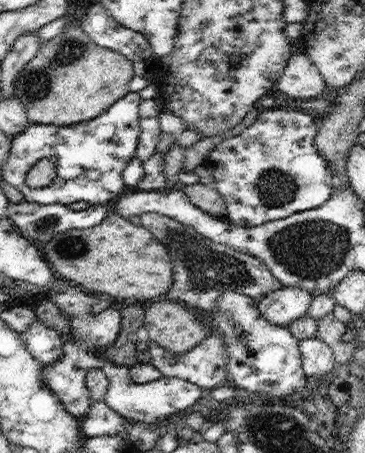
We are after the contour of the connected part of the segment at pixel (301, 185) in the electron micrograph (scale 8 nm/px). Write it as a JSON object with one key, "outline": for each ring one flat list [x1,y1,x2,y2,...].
{"outline":[[274,107,269,109,262,109,259,111,254,123,246,127,237,136,228,138,219,142,212,150,210,154,203,160,203,164,212,170,214,175,213,187,223,196,227,206,227,216,230,222,233,222,236,226,253,227,260,226,270,220,280,220,286,218,294,213,300,213,304,210,310,210,322,206,325,202,329,201,329,198,333,194,333,170,329,162,316,150,315,136,318,132,320,124,316,124,317,116,312,116,308,113,303,113,302,110,288,109,284,107]]}

